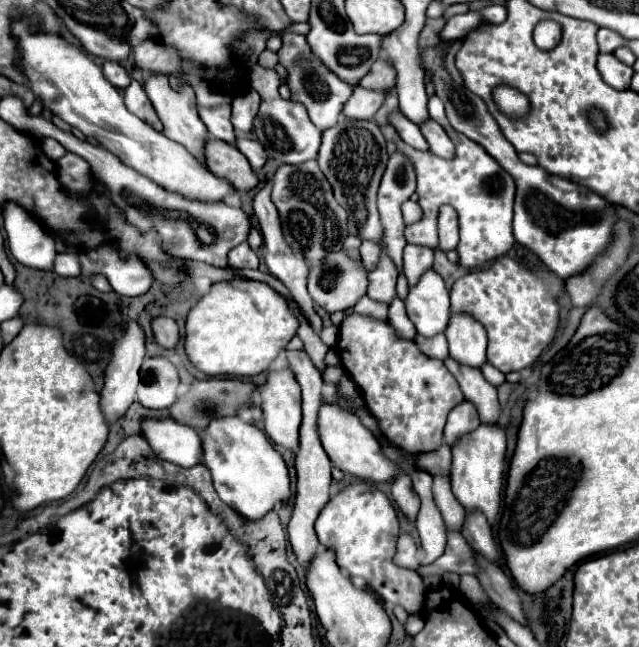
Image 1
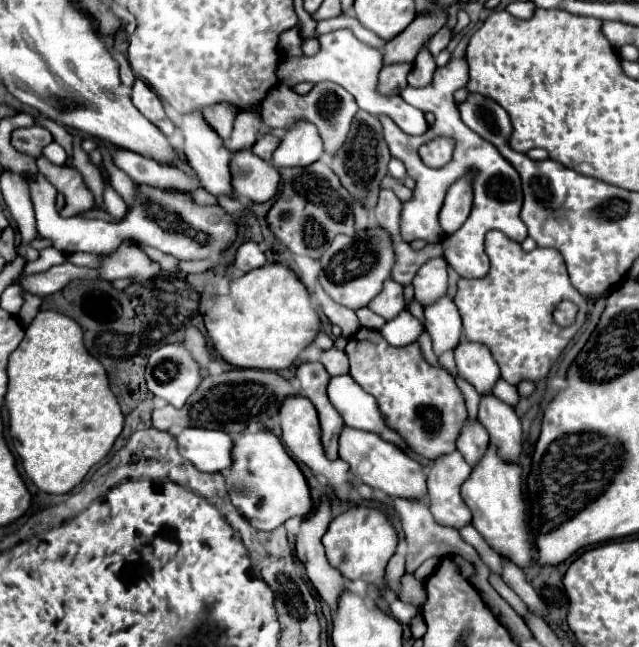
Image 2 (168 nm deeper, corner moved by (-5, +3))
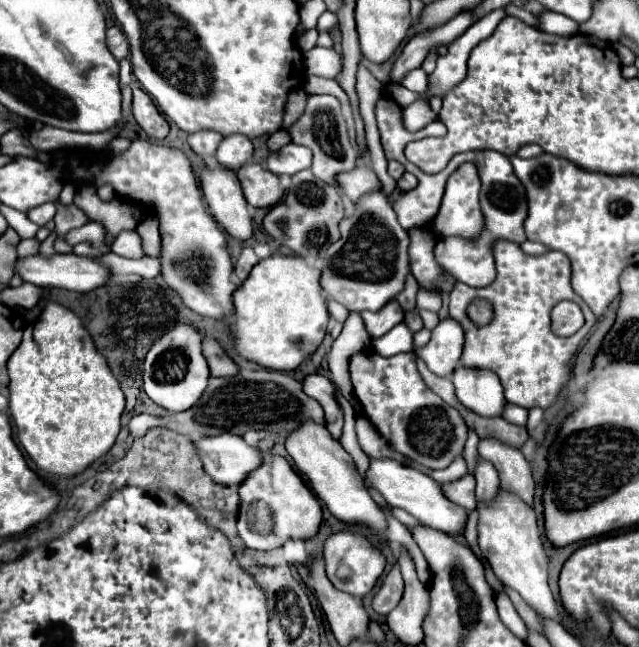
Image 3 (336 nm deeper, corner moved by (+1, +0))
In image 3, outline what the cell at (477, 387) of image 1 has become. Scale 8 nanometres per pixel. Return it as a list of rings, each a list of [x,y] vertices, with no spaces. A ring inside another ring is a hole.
[[[480,438],[478,452],[482,458],[490,460],[500,476],[502,488],[518,494],[524,502],[532,506],[534,480],[530,474],[530,464],[518,448],[504,444],[498,438]]]

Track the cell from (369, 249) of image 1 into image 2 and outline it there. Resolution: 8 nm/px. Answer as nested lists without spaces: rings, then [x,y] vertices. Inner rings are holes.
[[[406,241],[396,243],[396,267],[392,269],[392,279],[396,283],[410,285],[418,269],[432,257],[440,257],[442,247],[440,245],[426,245],[424,249],[412,249]]]

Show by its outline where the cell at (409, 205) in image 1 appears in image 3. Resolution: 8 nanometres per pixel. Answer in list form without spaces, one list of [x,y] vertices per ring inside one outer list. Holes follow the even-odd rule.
[[[358,166],[350,172],[338,174],[336,182],[338,182],[342,196],[346,196],[352,202],[358,202],[358,198],[362,198],[362,194],[370,194],[370,190],[382,188],[382,182],[374,174],[374,170],[368,166]]]

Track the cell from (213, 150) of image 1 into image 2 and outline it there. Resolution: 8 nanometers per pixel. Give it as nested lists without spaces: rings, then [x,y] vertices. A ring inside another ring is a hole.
[[[238,151],[232,155],[232,187],[238,195],[264,203],[274,199],[280,185],[280,173],[268,161],[256,157],[252,151]]]

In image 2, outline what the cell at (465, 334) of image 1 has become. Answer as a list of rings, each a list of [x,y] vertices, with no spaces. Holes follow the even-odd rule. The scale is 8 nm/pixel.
[[[462,341],[454,351],[454,359],[462,379],[474,385],[480,395],[492,393],[496,381],[500,379],[500,367],[486,347],[480,347],[480,343]]]

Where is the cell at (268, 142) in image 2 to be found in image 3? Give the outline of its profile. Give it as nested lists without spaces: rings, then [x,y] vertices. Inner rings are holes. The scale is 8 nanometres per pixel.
[[[278,130],[278,132],[274,132],[274,134],[268,138],[266,146],[268,146],[268,150],[270,150],[270,152],[276,152],[276,150],[280,150],[282,146],[286,146],[288,142],[290,142],[290,136],[288,136],[288,132],[284,132],[284,130]]]

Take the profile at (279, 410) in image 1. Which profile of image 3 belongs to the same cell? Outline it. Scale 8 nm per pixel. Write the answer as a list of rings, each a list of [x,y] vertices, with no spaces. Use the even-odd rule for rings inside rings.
[[[306,422],[306,426],[298,426],[298,430],[294,430],[294,434],[288,434],[286,438],[286,452],[294,460],[296,468],[304,476],[308,476],[310,486],[316,492],[316,496],[326,504],[326,508],[338,520],[362,522],[362,524],[372,526],[380,534],[384,534],[386,520],[380,506],[368,494],[368,488],[364,486],[360,472],[356,472],[356,464],[352,456],[340,446],[338,440],[330,438],[324,426],[318,426],[316,422]]]

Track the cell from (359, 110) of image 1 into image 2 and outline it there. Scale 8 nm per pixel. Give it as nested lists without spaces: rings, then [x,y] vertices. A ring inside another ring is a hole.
[[[412,63],[384,65],[380,71],[380,93],[398,95],[408,85],[406,77],[410,71],[412,71]]]

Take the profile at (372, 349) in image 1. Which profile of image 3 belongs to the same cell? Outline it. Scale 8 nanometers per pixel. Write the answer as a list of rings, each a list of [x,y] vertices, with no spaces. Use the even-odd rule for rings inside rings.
[[[372,350],[356,352],[350,358],[354,396],[364,416],[388,440],[388,444],[426,468],[446,468],[466,444],[468,426],[460,412],[434,394],[416,368],[416,354],[404,352],[384,358]]]

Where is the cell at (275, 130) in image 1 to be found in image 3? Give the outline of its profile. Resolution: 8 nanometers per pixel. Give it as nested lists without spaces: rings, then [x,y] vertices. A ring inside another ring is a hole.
[[[286,144],[278,152],[268,156],[268,170],[274,172],[276,176],[294,176],[300,170],[306,170],[312,166],[312,154],[308,146],[300,144]]]

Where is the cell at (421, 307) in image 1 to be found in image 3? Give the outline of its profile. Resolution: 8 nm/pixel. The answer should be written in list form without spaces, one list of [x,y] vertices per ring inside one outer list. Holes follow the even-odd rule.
[[[444,318],[432,330],[430,342],[418,350],[418,356],[426,362],[426,366],[438,376],[452,376],[454,368],[460,362],[464,346],[464,332],[454,318]]]

